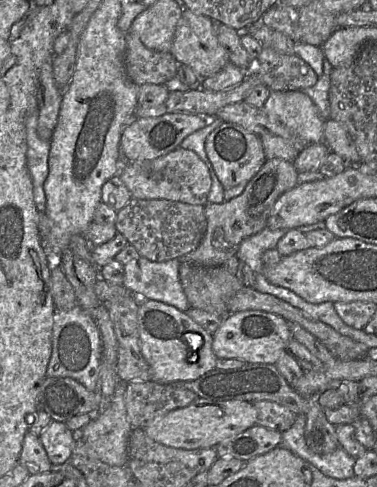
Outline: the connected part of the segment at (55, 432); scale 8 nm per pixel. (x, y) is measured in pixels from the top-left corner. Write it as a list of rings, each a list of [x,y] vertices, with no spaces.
[[[53,421],[41,433],[39,439],[52,464],[62,465],[69,462],[76,441],[75,433],[65,422]]]

